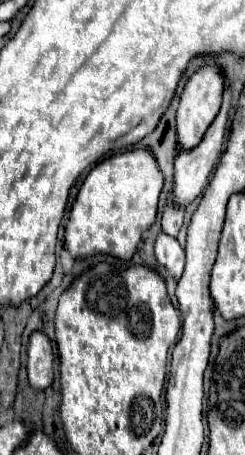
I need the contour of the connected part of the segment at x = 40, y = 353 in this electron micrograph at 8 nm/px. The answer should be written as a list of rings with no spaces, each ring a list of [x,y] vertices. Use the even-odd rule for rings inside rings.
[[[35,331],[29,337],[27,347],[27,371],[31,387],[45,391],[53,383],[53,349],[45,333]]]

